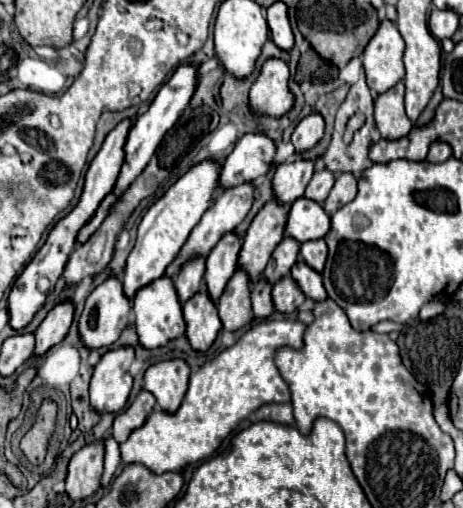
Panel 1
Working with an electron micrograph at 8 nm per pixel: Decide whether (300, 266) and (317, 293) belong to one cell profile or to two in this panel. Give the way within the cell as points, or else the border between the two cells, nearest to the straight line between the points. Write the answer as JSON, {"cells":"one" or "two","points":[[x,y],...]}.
{"cells":"one","points":[[309,289]]}

